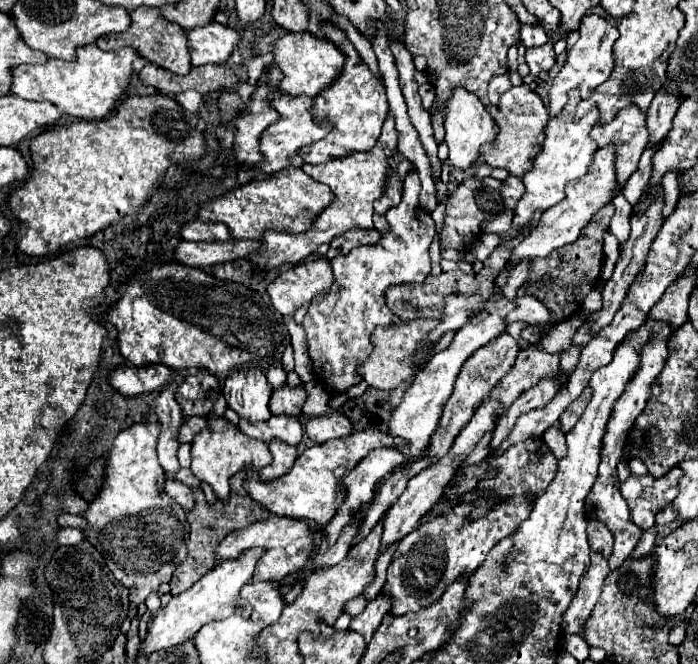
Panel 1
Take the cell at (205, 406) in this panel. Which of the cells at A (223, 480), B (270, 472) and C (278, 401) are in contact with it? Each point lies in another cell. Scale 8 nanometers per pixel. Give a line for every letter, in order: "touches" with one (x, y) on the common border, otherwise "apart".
A: touches (215, 414)
B: apart
C: apart

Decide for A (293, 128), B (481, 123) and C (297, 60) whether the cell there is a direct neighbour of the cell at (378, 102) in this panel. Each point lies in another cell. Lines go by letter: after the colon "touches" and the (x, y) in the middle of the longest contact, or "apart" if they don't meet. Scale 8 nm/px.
A: touches (322, 137)
B: apart
C: touches (341, 70)

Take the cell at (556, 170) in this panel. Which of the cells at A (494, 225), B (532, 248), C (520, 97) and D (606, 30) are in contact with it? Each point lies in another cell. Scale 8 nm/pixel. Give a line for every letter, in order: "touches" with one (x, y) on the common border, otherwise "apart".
A: touches (511, 224)
B: touches (574, 181)
C: touches (541, 150)
D: touches (567, 100)

